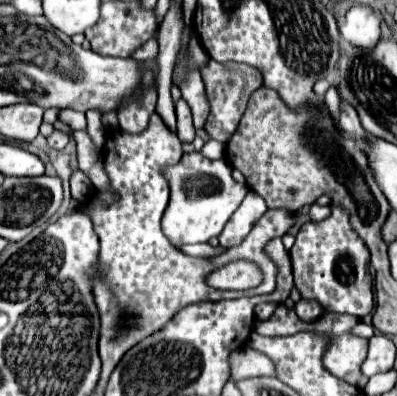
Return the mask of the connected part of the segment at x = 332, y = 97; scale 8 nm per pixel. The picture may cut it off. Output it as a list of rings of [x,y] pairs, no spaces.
[[[332,87],[332,89],[328,89],[328,93],[326,93],[326,97],[324,97],[324,103],[326,103],[328,111],[332,111],[334,121],[336,121],[336,125],[338,125],[338,109],[340,109],[340,99],[338,99],[338,93],[336,93],[336,89],[334,89],[334,87]]]

